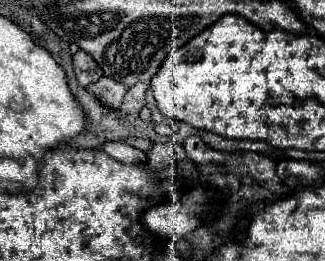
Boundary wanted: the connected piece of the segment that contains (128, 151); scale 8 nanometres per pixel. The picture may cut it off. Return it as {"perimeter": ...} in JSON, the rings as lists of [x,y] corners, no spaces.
{"perimeter":[[[107,143],[105,147],[103,147],[103,151],[107,153],[107,155],[111,155],[111,157],[115,157],[115,159],[119,159],[119,161],[123,161],[123,163],[127,163],[127,165],[139,165],[141,161],[145,163],[147,161],[147,157],[145,157],[145,153],[141,151],[141,149],[135,149],[135,147],[131,147],[131,145],[127,145],[127,143]]]}

